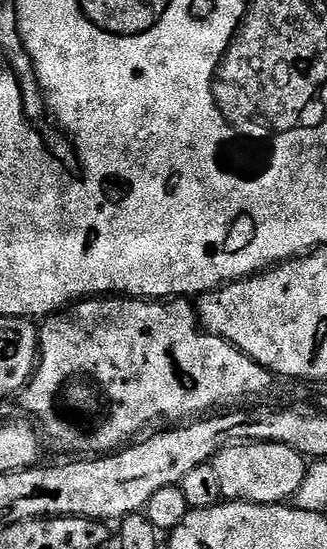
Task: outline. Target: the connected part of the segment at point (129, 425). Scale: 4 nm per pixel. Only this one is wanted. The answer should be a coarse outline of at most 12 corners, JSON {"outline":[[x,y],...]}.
{"outline":[[186,298],[41,325],[22,408],[74,458],[276,383]]}

